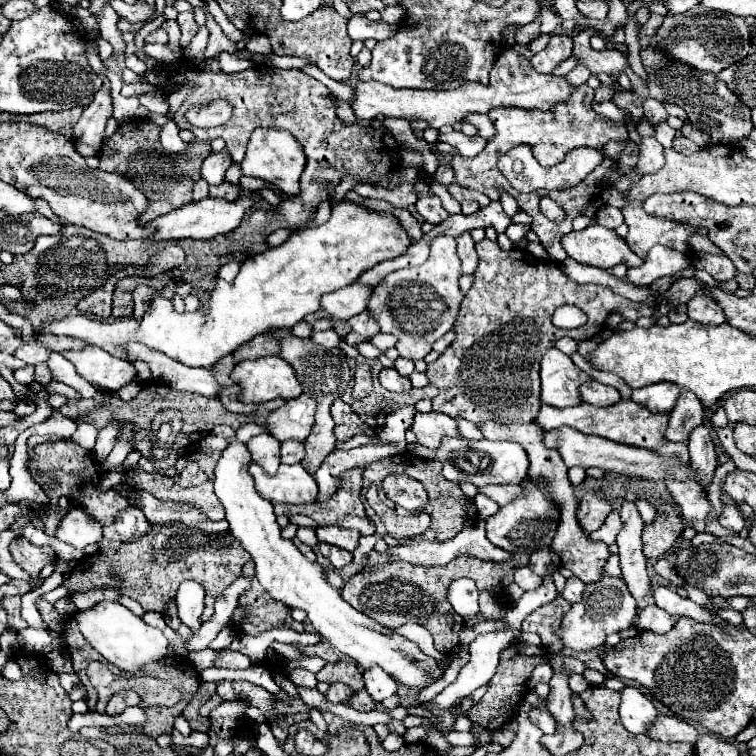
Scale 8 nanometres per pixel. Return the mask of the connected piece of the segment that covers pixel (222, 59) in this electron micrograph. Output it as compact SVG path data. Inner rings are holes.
M227 52L218 54L217 58L222 70L226 73L241 72L255 66L251 61L239 59L235 54Z

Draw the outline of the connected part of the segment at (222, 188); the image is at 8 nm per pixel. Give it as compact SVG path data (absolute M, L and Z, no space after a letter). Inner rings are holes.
M221 183L219 187L209 187L209 197L225 199L225 201L235 201L239 197L239 189L237 189L237 185Z

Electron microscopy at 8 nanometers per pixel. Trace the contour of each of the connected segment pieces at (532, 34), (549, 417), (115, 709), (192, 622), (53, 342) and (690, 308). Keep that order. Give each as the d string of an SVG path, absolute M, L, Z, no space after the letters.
M533 21L533 23L529 23L529 25L525 25L525 27L521 27L519 29L519 33L517 33L517 43L531 43L531 39L535 39L535 37L539 37L541 35L541 31L539 31L539 21Z
M619 401L609 407L595 407L595 405L579 403L575 407L559 409L559 407L551 407L551 405L541 405L535 423L539 427L543 427L543 431L553 431L561 425L569 425L587 435L599 435L599 437L607 437L617 443L647 447L647 449L663 453L663 455L679 455L681 459L689 459L687 443L671 443L663 437L665 429L667 429L667 419L669 419L669 415L653 415L651 411L647 411L645 407L639 407L633 401Z
M132 690L121 691L109 699L107 703L106 713L108 715L121 714L125 708L129 706L137 706L140 703L140 697Z
M183 581L177 591L177 597L175 597L181 623L185 623L193 633L197 633L203 625L201 623L203 597L205 597L203 587L199 587L199 583L191 583L191 581Z
M37 335L41 341L45 341L53 351L57 351L57 353L61 353L61 351L65 351L65 349L79 349L79 347L83 347L85 343L79 343L77 339L55 339L53 335Z
M703 289L687 303L687 315L689 315L691 321L703 323L703 325L721 325L721 323L725 323L723 309L713 299L709 299L703 293Z

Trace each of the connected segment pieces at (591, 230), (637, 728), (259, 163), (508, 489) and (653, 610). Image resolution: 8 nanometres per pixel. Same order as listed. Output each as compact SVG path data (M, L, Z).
M591 223L583 231L571 231L561 237L561 245L571 259L577 263L609 269L619 263L627 267L637 267L643 263L637 257L623 237L619 237L613 229L601 227L599 223Z
M625 687L621 691L619 715L625 729L633 735L649 735L649 729L659 719L659 711L655 709L655 705L635 687Z
M255 129L249 139L245 159L241 161L241 169L243 169L243 175L247 177L269 181L275 187L279 187L283 193L299 195L299 177L305 169L305 155L291 133L279 131L279 129Z
M485 485L485 487L479 487L479 491L489 495L501 507L525 495L525 489L521 485Z
M649 605L641 611L641 615L637 617L637 627L645 629L645 631L655 631L655 633L665 633L675 625L675 617L671 617L665 609L657 607L657 605Z

